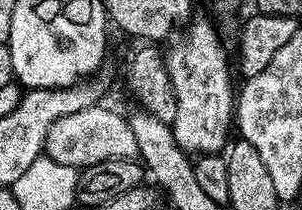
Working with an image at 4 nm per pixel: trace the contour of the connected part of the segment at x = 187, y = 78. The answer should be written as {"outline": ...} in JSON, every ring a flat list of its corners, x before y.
{"outline":[[198,18,189,21,179,31,178,37,171,43,173,46,164,54,164,63,170,72,170,82,174,84,174,96,178,104,178,112,174,112,174,120,170,123,174,140,178,140,178,144,192,156,221,153,230,142,228,129,231,131,234,126,234,86,232,90,228,54,220,43,219,32,206,19]]}

